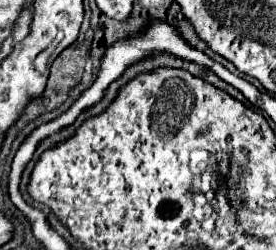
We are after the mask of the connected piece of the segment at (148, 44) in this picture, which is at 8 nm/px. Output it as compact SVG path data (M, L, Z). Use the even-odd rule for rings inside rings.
M153 17L153 19L149 19L149 23L147 23L141 31L137 31L137 33L133 33L133 35L127 35L127 37L117 39L115 43L111 43L111 45L103 51L103 57L101 57L101 63L99 63L99 73L97 73L97 79L93 81L93 85L87 87L63 115L59 115L57 119L53 119L53 121L49 121L49 123L39 125L37 131L51 131L51 133L53 133L53 131L59 131L59 129L65 127L65 125L71 125L85 107L95 105L95 103L103 97L103 91L109 87L111 81L115 81L115 79L125 71L127 65L143 59L143 57L145 57L147 53L151 53L151 51L169 51L169 53L173 53L173 55L177 55L177 57L181 57L181 59L189 59L189 61L195 61L195 63L199 63L199 65L203 65L203 67L209 67L209 69L215 71L223 81L227 81L229 85L233 85L235 89L239 89L247 99L251 99L251 83L249 83L249 81L245 81L243 77L239 77L239 75L235 75L235 73L231 73L227 67L223 67L223 65L217 63L215 59L207 57L207 55L205 55L203 51L199 51L197 47L189 45L189 43L183 39L183 35L179 33L177 27L169 25L169 23L163 21L163 19Z

